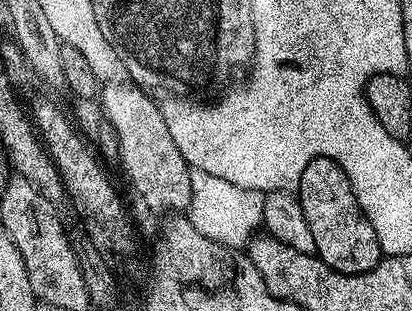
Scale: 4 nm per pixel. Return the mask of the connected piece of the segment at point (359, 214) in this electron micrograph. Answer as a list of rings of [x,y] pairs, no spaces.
[[[319,157],[312,160],[300,177],[296,194],[304,221],[308,221],[308,229],[312,229],[312,241],[316,241],[316,254],[333,271],[359,275],[373,269],[384,258],[380,241],[376,241],[376,229],[372,229],[368,217],[362,212],[346,171],[335,159]]]

